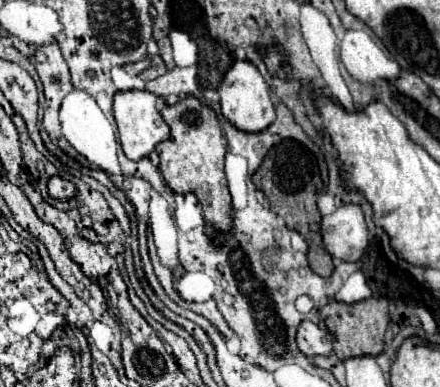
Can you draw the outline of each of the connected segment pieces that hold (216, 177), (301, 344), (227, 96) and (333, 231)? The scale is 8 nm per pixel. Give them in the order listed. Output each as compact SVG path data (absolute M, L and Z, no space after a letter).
M187 95L179 99L175 105L167 105L163 111L163 121L171 129L169 141L163 141L157 145L159 151L159 169L167 183L167 187L177 195L193 193L201 207L203 207L203 219L205 219L205 235L213 237L213 233L229 233L233 229L231 215L231 195L227 187L227 177L223 171L223 161L227 153L227 141L221 133L221 125L213 109L199 103L199 99Z
M303 321L297 331L297 347L309 359L319 357L319 355L329 355L333 347L333 337L327 329L311 321Z
M249 61L233 63L233 67L223 77L223 83L219 85L219 97L223 117L243 133L261 133L275 121L275 107L271 103L269 89L257 67Z
M343 205L323 217L321 237L327 253L335 259L355 263L367 249L367 225L359 205Z

